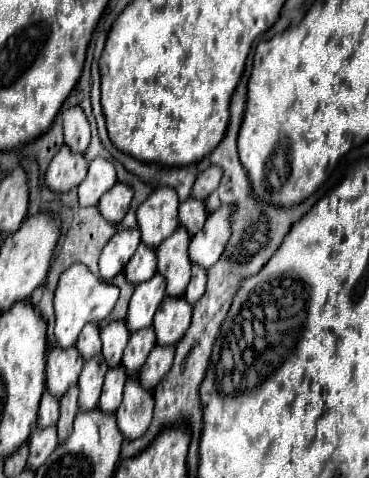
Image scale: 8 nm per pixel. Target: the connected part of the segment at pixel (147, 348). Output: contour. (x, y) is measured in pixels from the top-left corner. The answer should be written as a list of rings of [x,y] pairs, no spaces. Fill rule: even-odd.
[[[153,328],[137,330],[131,334],[131,342],[123,354],[123,366],[125,366],[129,376],[139,372],[139,368],[143,366],[143,362],[149,356],[149,352],[155,348],[155,344],[157,344],[157,338],[155,338]]]

